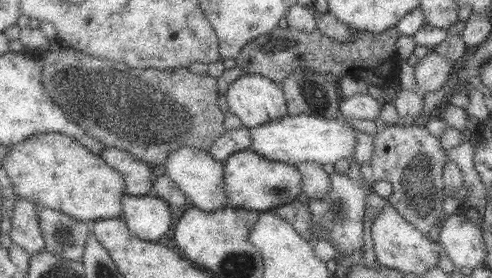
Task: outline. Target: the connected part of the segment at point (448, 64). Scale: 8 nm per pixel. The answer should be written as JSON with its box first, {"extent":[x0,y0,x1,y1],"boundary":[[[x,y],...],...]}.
{"extent":[414,50,453,93],"boundary":[[[429,50],[414,67],[421,93],[440,90],[452,74],[451,71],[453,71],[453,62],[434,50]]]}

